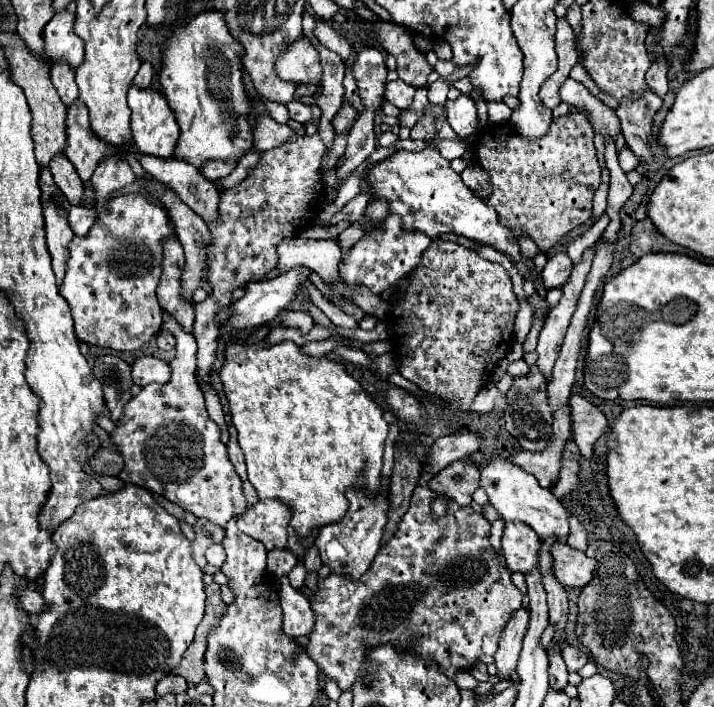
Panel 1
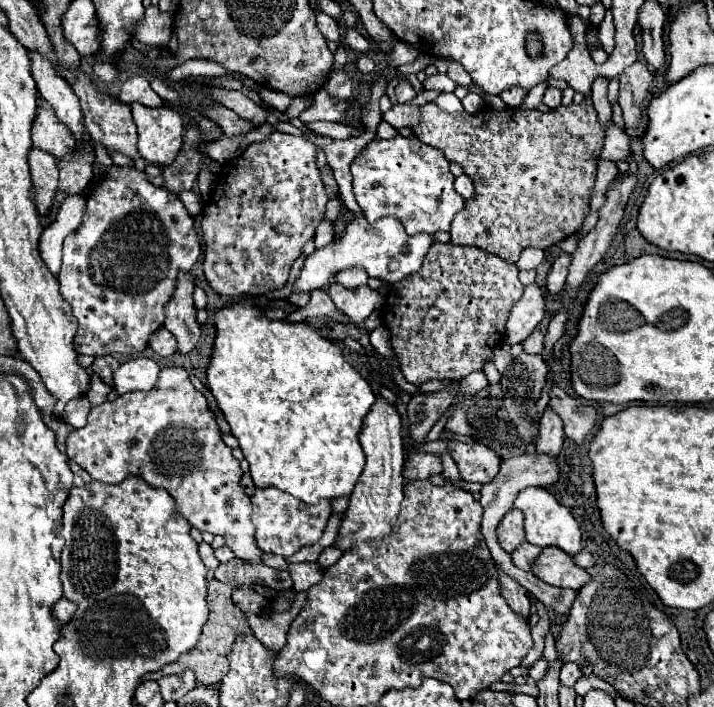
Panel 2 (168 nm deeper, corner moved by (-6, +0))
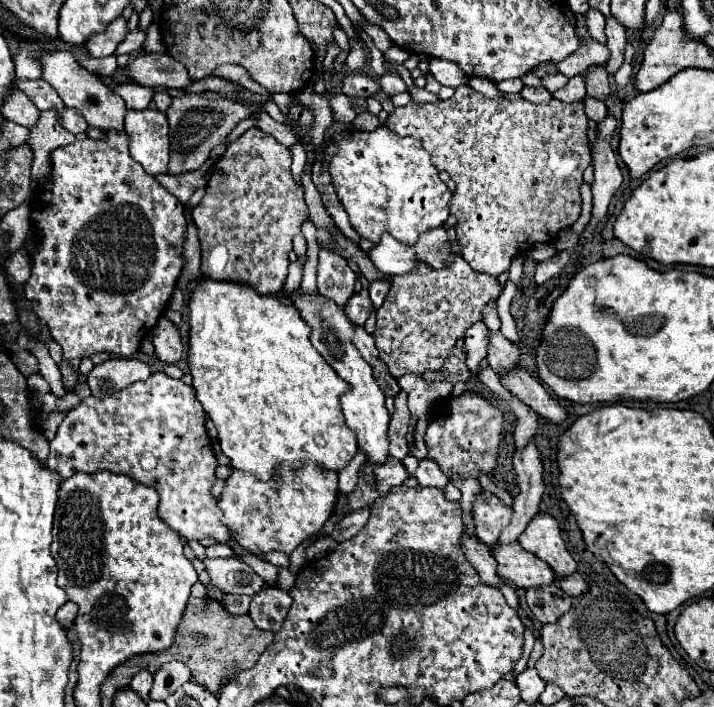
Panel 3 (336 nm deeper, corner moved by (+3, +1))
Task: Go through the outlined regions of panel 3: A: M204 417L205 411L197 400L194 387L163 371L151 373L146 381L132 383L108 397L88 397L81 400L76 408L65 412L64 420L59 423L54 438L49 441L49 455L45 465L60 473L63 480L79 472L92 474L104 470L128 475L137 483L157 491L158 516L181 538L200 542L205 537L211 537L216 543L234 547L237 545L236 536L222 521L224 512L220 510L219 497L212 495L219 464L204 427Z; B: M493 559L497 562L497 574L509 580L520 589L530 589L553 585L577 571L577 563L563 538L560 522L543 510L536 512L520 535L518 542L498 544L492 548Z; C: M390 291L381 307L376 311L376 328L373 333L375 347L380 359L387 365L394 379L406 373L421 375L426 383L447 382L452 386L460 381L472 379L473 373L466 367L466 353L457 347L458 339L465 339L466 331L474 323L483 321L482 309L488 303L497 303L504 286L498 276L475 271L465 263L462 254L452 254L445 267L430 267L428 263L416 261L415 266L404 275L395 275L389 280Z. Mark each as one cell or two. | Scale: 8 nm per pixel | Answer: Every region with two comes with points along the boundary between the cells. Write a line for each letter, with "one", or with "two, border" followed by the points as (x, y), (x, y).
A: one
B: two, border (518, 542), (525, 550), (529, 550), (539, 556), (550, 567), (557, 580)
C: two, border (456, 346), (443, 363), (443, 366), (437, 371), (428, 370), (423, 376)

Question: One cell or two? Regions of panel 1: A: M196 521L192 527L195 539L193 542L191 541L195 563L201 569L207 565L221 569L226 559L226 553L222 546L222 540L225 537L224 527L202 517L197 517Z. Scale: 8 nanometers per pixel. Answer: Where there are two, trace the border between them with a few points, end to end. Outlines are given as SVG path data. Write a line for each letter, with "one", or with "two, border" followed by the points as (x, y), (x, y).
A: two, border (221, 544), (211, 545), (204, 552), (207, 564)

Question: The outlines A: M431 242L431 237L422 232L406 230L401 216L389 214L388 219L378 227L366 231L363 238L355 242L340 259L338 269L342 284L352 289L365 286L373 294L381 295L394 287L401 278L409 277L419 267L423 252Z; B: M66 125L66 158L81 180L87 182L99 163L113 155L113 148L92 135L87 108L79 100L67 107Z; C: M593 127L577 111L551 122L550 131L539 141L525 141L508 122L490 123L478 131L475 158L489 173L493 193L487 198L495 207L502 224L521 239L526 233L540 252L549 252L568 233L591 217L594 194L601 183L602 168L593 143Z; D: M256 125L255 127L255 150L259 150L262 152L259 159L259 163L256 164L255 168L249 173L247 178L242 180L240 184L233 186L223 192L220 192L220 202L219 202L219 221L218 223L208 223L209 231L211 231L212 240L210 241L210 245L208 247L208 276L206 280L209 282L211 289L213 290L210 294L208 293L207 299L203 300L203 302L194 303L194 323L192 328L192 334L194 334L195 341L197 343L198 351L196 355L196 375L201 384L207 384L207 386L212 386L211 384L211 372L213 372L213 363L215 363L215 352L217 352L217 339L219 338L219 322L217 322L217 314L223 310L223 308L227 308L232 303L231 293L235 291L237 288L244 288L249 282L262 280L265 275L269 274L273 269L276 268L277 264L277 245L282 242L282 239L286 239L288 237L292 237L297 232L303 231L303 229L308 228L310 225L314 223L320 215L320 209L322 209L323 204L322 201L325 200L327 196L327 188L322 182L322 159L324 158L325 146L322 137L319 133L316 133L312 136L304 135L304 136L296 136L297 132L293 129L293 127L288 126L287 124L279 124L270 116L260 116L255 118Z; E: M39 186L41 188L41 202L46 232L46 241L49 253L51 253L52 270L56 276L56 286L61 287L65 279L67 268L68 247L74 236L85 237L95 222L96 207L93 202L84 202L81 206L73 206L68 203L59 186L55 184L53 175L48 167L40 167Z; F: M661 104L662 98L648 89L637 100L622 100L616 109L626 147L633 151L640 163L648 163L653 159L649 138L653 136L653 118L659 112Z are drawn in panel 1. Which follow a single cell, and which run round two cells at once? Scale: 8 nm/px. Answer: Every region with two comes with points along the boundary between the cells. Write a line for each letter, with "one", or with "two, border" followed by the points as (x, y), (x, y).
A: one
B: one
C: one
D: two, border (296, 136), (276, 147), (261, 151)
E: two, border (72, 205), (67, 213), (67, 218), (75, 235)
F: one

